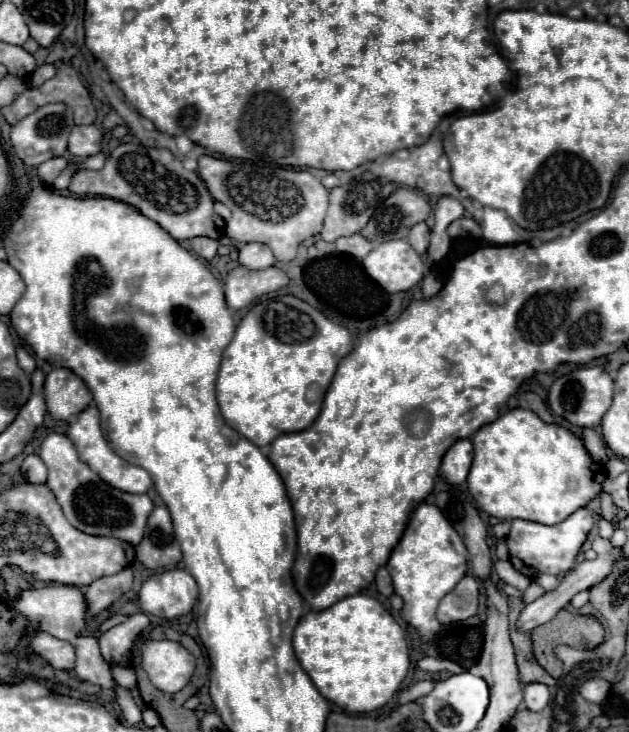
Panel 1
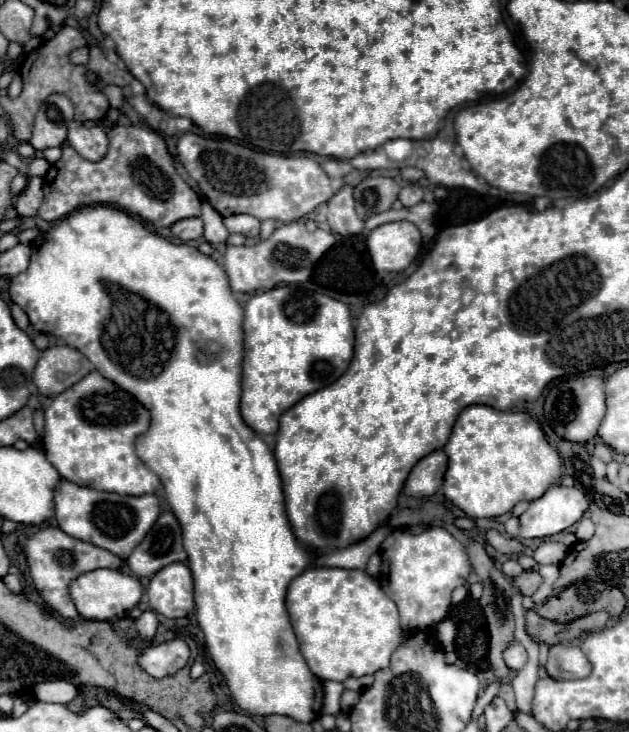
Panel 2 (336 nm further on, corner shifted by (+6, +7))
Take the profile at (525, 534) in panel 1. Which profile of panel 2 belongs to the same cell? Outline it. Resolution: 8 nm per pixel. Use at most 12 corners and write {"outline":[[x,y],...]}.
{"outline":[[555,484],[519,516],[521,538],[575,524],[589,500]]}

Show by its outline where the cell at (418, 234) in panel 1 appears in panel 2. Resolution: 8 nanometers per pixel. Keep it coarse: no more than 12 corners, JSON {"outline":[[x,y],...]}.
{"outline":[[419,184],[403,186],[399,200],[403,206],[415,206],[423,200]]}

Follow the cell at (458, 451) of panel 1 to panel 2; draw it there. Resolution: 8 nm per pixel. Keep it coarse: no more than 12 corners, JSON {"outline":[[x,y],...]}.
{"outline":[[427,454],[415,464],[403,492],[427,498],[443,484],[447,456]]}

